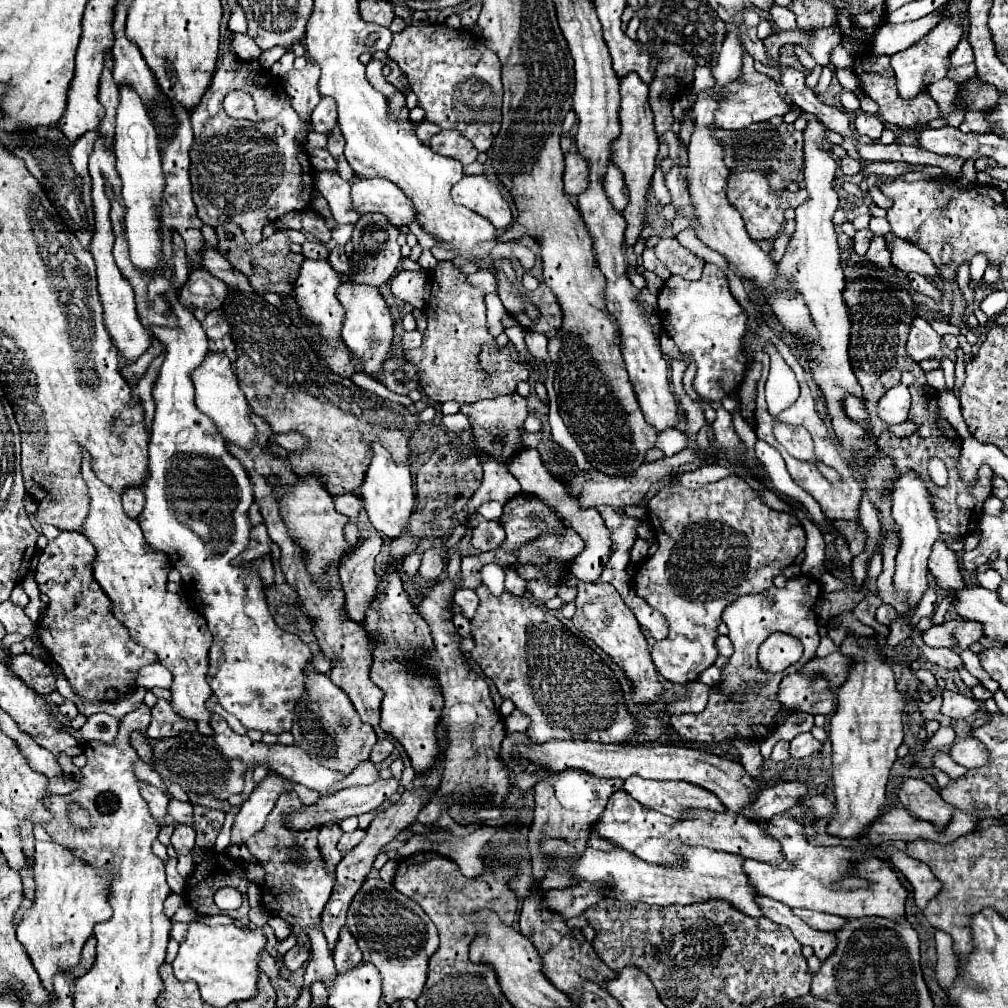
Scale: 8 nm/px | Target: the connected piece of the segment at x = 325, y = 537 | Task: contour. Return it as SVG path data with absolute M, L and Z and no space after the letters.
M306 476L306 478L298 478L298 482L294 486L286 490L282 490L278 486L278 482L274 482L274 490L278 490L278 498L280 498L280 516L286 522L286 528L292 536L292 540L296 540L296 544L306 552L304 560L308 566L308 574L312 578L314 584L318 584L318 588L322 592L330 590L328 582L322 578L326 574L326 568L330 564L340 564L342 558L350 556L350 550L354 550L346 538L344 538L344 526L348 522L348 518L340 512L336 512L334 508L334 500L328 494L326 486L322 484L322 480L314 478L314 476Z

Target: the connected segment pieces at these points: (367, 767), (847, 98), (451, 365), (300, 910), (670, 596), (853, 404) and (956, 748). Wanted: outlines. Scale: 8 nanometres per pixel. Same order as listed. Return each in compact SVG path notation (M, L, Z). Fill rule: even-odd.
M370 760L361 762L354 771L345 777L342 783L334 787L335 791L355 786L355 785L369 785L379 779L378 770L374 763Z
M844 90L844 92L842 92L842 96L840 96L840 104L842 104L844 110L850 112L850 114L856 114L856 112L860 110L860 102L858 102L856 94L850 92L850 90Z
M438 262L438 266L430 272L432 282L432 298L426 308L428 316L428 328L422 338L422 346L416 350L406 350L404 356L418 366L420 374L420 386L426 392L426 396L432 402L458 402L458 404L474 404L484 398L496 398L502 394L512 394L516 390L516 384L522 380L528 380L528 366L510 360L510 348L504 348L502 352L496 350L494 338L488 332L486 326L486 306L484 306L484 288L476 288L466 280L466 274L456 268L452 262Z
M296 792L282 794L276 808L270 812L266 826L246 842L248 850L258 858L262 868L266 870L264 886L262 886L262 904L270 914L278 914L286 922L290 922L292 932L298 934L298 944L310 948L310 940L304 936L304 928L318 924L320 914L332 894L334 876L326 872L320 850L318 850L318 830L294 832L284 826L284 818L294 810L300 810L304 804L300 802Z
M736 476L714 484L704 484L696 490L666 486L648 502L648 508L650 522L656 528L654 534L658 540L658 550L636 572L636 594L644 598L654 610L662 612L670 626L668 638L652 646L652 660L658 672L666 680L686 686L696 682L700 674L718 658L716 638L724 608L740 596L756 594L772 586L772 578L778 576L782 568L790 566L804 550L806 534L794 514L774 510L772 516L772 508L768 508L762 494Z
M848 396L846 402L844 402L844 408L846 408L846 414L850 418L854 418L856 422L870 422L870 416L868 416L868 408L864 406L862 400L854 398L854 396Z
M967 736L963 741L955 743L950 750L951 758L966 768L982 766L989 758L987 753L985 746L972 736Z

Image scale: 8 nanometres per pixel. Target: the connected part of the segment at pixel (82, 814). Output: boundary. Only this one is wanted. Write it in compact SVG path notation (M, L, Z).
M70 802L70 822L74 828L90 828L90 814L86 814L86 810L82 810L82 806L74 806L74 802Z

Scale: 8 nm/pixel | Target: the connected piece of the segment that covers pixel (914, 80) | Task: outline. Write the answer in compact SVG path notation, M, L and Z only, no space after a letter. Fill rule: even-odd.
M946 18L942 20L928 36L924 36L920 42L910 46L904 52L898 52L892 56L892 68L896 72L896 84L902 98L914 98L924 86L930 86L932 82L946 76L950 68L950 54L956 50L958 42L962 40L962 20L960 18Z

